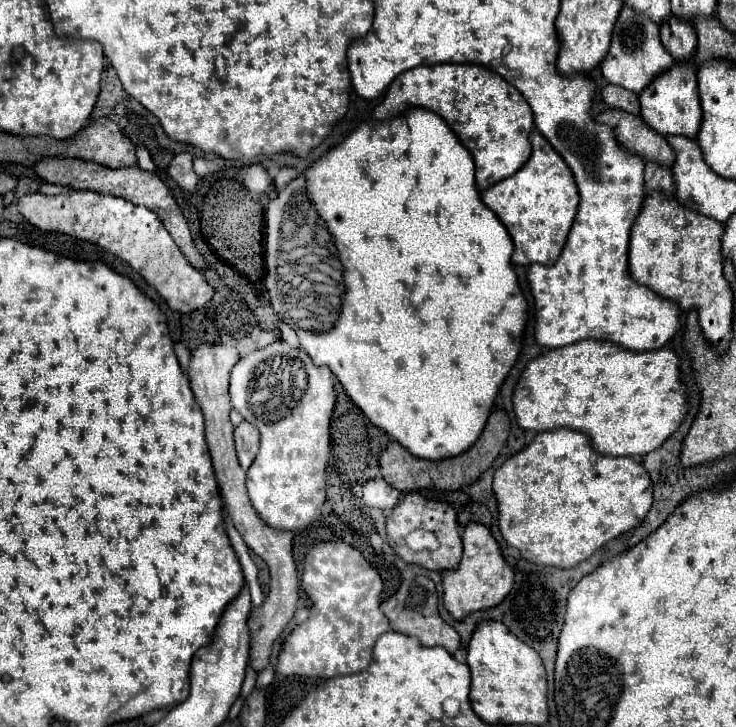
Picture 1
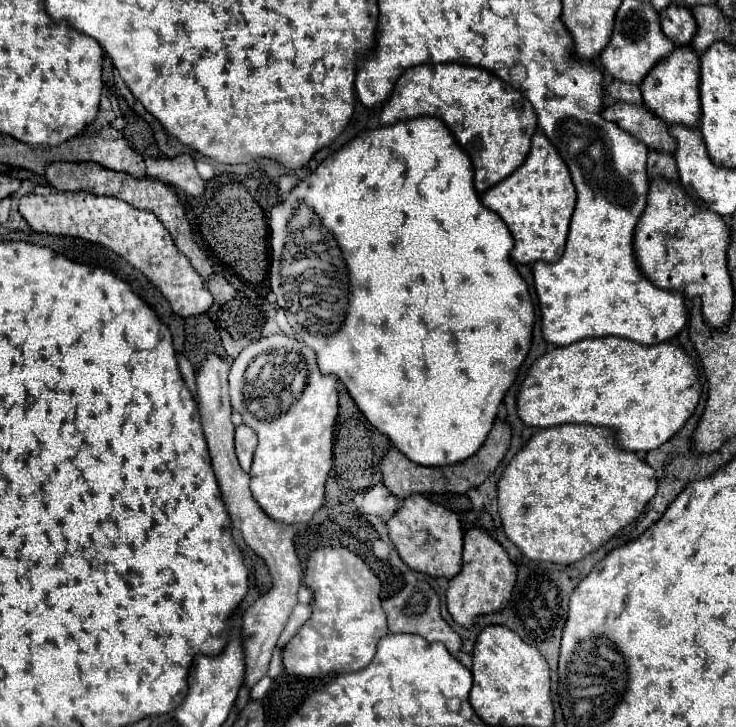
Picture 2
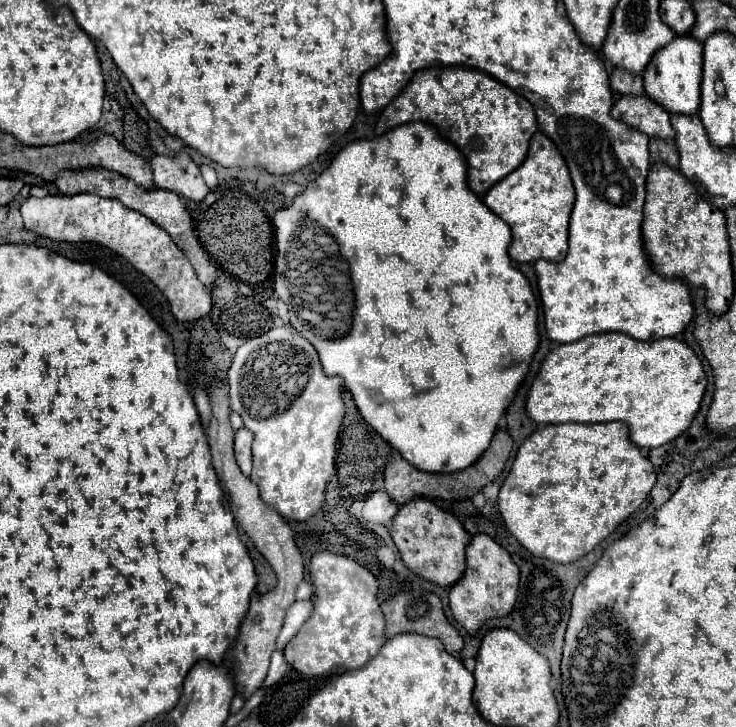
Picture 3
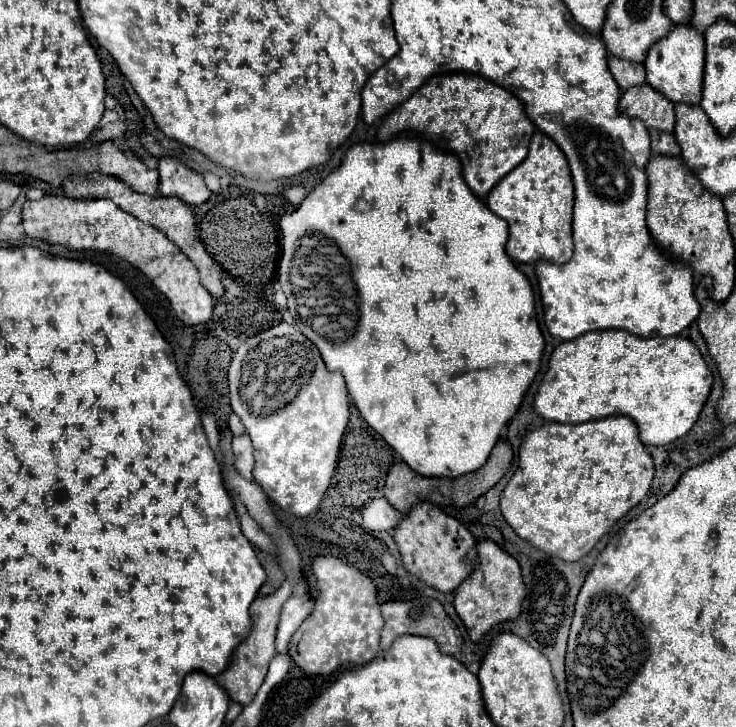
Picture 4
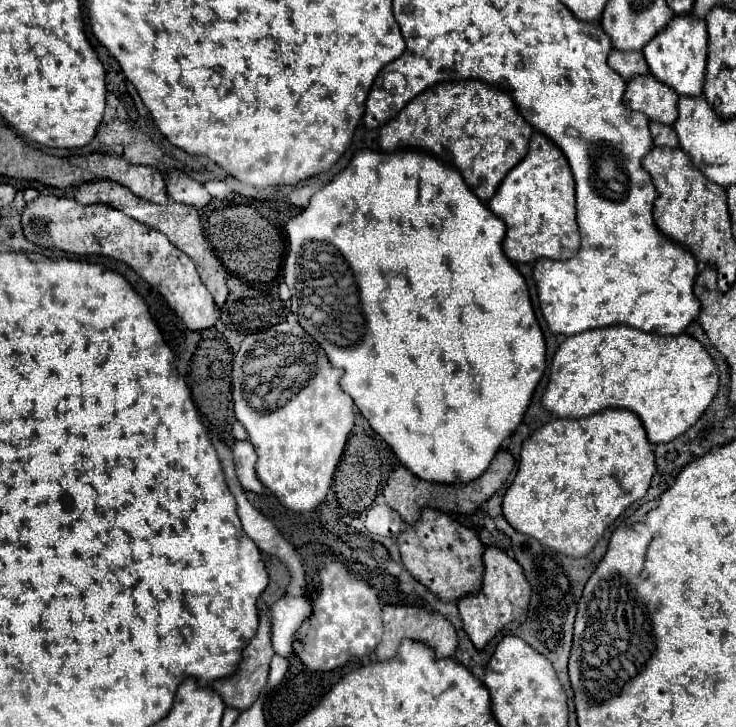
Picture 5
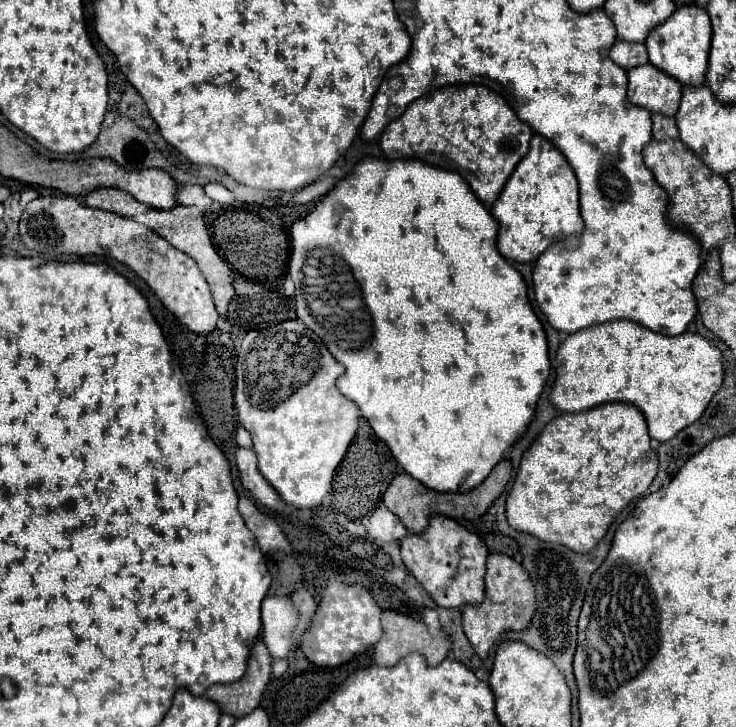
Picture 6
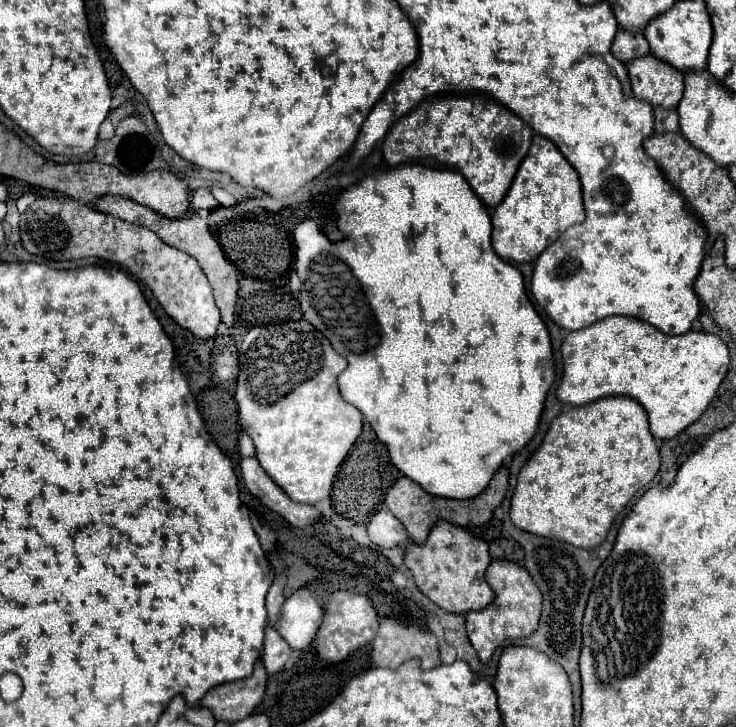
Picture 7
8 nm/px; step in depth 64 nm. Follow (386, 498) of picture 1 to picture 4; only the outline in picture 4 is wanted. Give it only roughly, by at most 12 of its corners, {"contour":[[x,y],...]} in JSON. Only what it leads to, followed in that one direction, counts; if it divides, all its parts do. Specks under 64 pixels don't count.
{"contour":[[384,498],[362,508],[364,526],[390,532],[402,514]]}

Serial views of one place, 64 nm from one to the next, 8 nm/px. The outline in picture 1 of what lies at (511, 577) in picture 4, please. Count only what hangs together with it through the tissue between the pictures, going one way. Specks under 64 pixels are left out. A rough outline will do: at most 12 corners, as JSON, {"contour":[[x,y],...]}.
{"contour":[[468,524],[456,570],[442,572],[454,620],[494,608],[514,570],[486,526]]}

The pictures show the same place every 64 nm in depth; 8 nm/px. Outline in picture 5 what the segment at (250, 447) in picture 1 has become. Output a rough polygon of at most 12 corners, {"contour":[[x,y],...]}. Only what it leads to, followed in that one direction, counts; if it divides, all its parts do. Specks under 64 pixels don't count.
{"contour":[[248,440],[234,444],[242,488],[262,496],[266,488],[254,470],[256,450]]}

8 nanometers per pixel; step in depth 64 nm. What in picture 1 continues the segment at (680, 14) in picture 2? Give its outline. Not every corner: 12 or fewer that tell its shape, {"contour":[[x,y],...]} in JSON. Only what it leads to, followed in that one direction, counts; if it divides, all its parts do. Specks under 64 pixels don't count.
{"contour":[[672,20],[660,36],[674,60],[694,58],[694,24]]}

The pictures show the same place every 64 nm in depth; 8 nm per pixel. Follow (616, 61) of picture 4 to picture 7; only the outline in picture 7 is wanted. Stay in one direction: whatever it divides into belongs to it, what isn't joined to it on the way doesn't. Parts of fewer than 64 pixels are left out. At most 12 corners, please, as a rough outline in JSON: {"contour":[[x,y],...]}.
{"contour":[[618,30],[614,56],[628,62],[648,54],[642,32]]}

